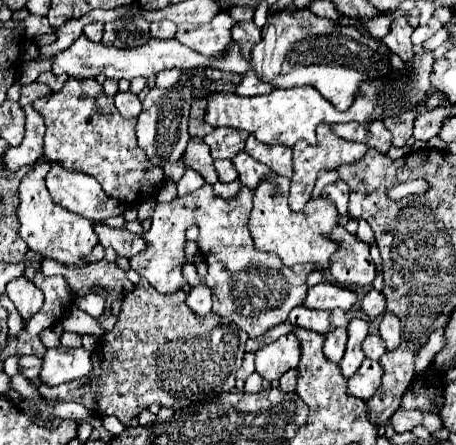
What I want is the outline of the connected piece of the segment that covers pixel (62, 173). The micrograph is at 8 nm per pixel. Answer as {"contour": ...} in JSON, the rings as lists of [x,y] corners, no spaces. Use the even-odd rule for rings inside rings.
{"contour":[[[57,162],[51,164],[47,188],[55,202],[59,202],[63,208],[93,222],[101,222],[109,216],[121,216],[119,200],[107,198],[95,178],[81,172],[69,172]]]}

